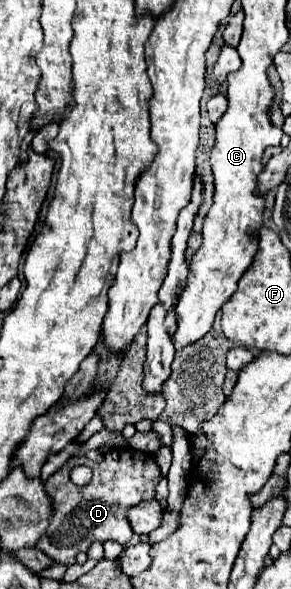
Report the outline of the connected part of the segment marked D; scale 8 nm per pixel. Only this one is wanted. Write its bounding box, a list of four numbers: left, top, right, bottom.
[36,446,160,566]

